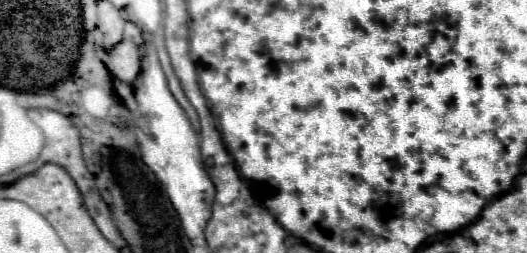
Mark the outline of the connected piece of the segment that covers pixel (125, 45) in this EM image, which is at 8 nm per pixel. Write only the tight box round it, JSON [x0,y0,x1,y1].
[111,42,141,86]

